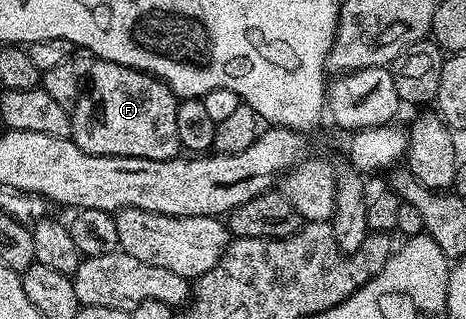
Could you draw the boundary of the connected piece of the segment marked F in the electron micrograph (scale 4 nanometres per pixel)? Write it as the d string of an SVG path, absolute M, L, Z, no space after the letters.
M96 60L93 63L93 66L86 70L86 85L76 102L76 107L70 111L72 120L70 137L78 144L78 148L91 154L105 154L119 158L166 160L177 157L182 150L178 140L178 120L176 119L178 95L169 88L167 82L117 62Z

